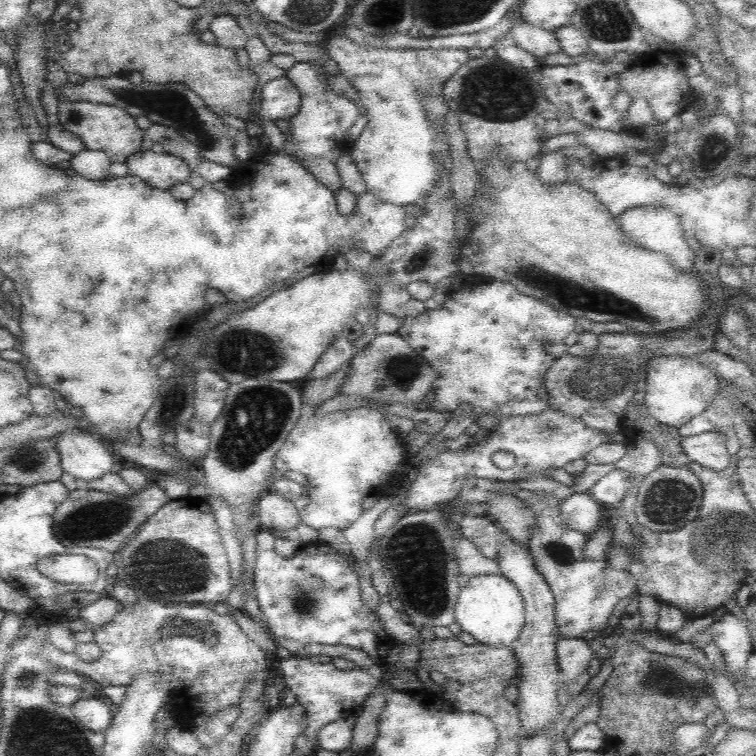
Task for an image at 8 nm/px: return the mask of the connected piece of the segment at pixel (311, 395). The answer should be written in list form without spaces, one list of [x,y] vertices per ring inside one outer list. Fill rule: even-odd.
[[[346,362],[342,368],[338,368],[336,372],[328,374],[328,376],[324,376],[324,378],[308,380],[308,382],[302,386],[304,402],[310,404],[310,408],[314,408],[316,404],[322,404],[324,400],[334,398],[334,396],[342,390],[342,386],[346,384],[348,370],[350,370],[350,362]]]

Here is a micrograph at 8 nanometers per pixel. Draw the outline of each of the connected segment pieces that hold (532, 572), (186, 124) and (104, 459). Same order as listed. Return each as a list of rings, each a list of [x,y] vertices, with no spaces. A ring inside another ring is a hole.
[[[504,532],[504,546],[500,548],[500,554],[498,554],[498,566],[500,566],[500,574],[506,576],[516,586],[526,608],[526,626],[522,628],[520,638],[512,644],[512,650],[522,670],[520,672],[522,686],[518,686],[520,692],[516,698],[516,706],[518,706],[520,722],[522,722],[520,738],[524,738],[528,734],[534,734],[546,728],[550,720],[554,720],[562,712],[562,706],[558,702],[558,690],[560,690],[562,680],[558,680],[560,664],[558,664],[558,654],[556,654],[556,646],[560,646],[560,636],[556,634],[558,628],[556,628],[556,618],[554,618],[556,600],[548,584],[544,582],[544,576],[536,572],[534,560],[530,556],[530,548],[514,544],[508,532]]]
[[[120,76],[88,78],[86,82],[76,84],[76,86],[66,82],[62,86],[62,90],[58,92],[58,98],[66,100],[66,102],[88,102],[88,104],[116,106],[116,108],[122,108],[124,112],[128,112],[132,118],[146,116],[152,124],[172,126],[188,142],[194,142],[202,152],[202,160],[216,162],[216,164],[226,166],[230,170],[240,164],[240,160],[234,156],[236,146],[234,146],[234,140],[232,140],[236,130],[226,126],[220,120],[220,116],[210,112],[206,108],[206,104],[202,102],[202,98],[194,90],[186,88],[184,84],[148,84],[148,82],[142,82],[140,86],[134,86],[130,80],[120,78]]]
[[[82,424],[68,428],[58,438],[62,470],[72,474],[78,482],[94,482],[118,470],[112,460],[108,442],[100,440],[100,436],[94,432],[82,432]]]

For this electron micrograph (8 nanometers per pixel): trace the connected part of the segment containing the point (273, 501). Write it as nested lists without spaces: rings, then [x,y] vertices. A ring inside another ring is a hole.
[[[268,490],[256,500],[258,530],[282,530],[292,532],[302,522],[296,502],[286,500],[282,494]]]

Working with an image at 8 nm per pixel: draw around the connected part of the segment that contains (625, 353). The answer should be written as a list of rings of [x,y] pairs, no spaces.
[[[598,334],[596,352],[590,358],[560,356],[544,374],[544,396],[554,410],[562,410],[568,416],[582,416],[592,408],[606,408],[618,416],[626,412],[626,404],[636,392],[636,382],[644,370],[640,362],[640,350],[644,340],[636,334]]]

